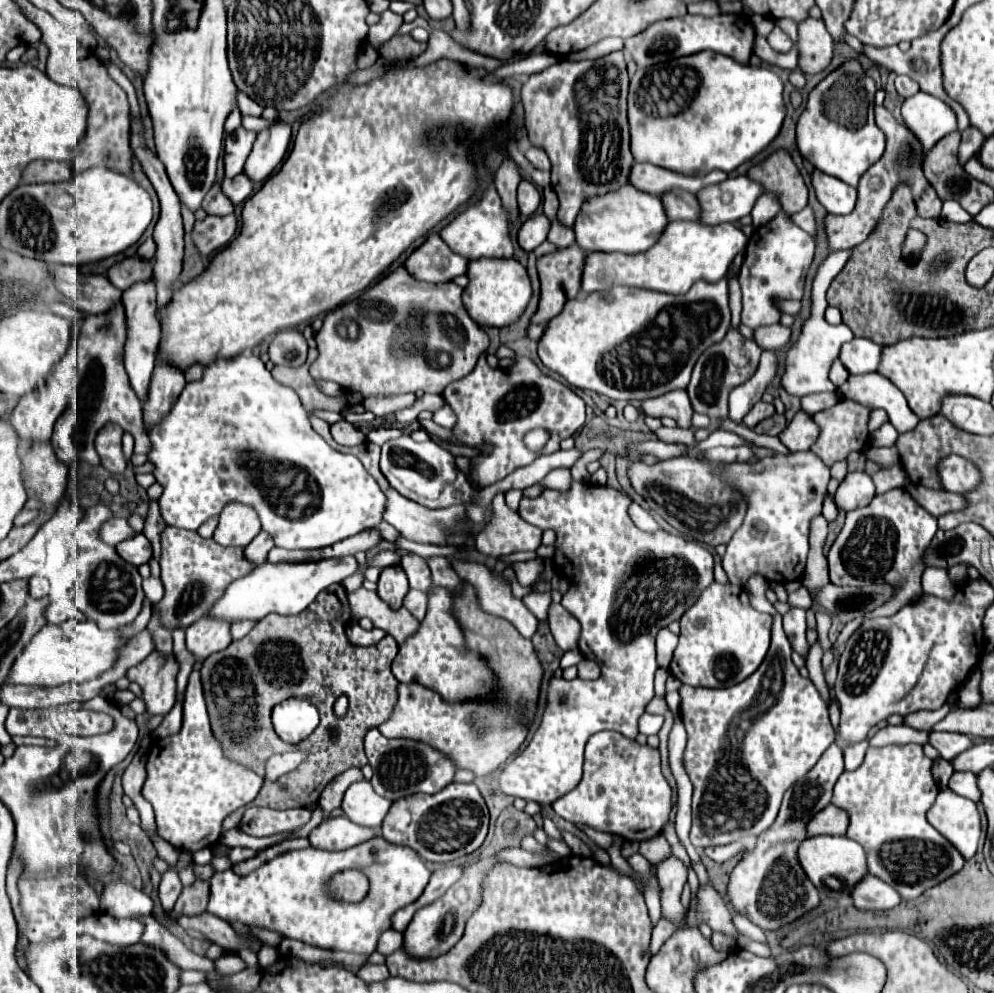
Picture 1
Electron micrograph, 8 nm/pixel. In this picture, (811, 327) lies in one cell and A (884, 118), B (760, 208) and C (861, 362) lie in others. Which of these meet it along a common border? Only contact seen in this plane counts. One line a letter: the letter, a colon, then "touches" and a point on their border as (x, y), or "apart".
A: touches (839, 250)
B: apart
C: touches (843, 344)

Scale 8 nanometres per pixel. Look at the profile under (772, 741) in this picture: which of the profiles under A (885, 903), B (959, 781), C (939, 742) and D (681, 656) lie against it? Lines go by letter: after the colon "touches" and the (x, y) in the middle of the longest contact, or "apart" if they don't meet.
A: apart
B: apart
C: apart
D: touches (747, 676)

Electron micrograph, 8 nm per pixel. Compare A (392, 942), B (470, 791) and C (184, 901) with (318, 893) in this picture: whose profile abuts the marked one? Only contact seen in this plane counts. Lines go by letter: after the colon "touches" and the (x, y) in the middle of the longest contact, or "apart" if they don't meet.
A: touches (380, 937)
B: touches (404, 846)
C: touches (209, 895)

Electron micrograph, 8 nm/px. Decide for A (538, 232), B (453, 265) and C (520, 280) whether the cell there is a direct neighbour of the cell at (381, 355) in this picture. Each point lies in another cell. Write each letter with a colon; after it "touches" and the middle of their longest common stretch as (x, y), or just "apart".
A: apart
B: touches (423, 280)
C: touches (467, 312)

